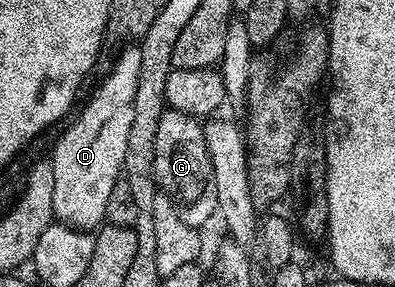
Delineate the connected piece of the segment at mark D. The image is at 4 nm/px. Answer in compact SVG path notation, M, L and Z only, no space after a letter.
M127 45L113 59L110 73L101 79L102 83L94 90L94 95L86 102L86 107L78 114L78 119L63 132L54 146L54 155L48 158L52 168L52 208L55 219L75 230L94 232L106 222L108 196L112 184L123 177L124 148L128 145L128 128L132 124L132 108L136 100L136 88L140 84L140 52L138 46Z

